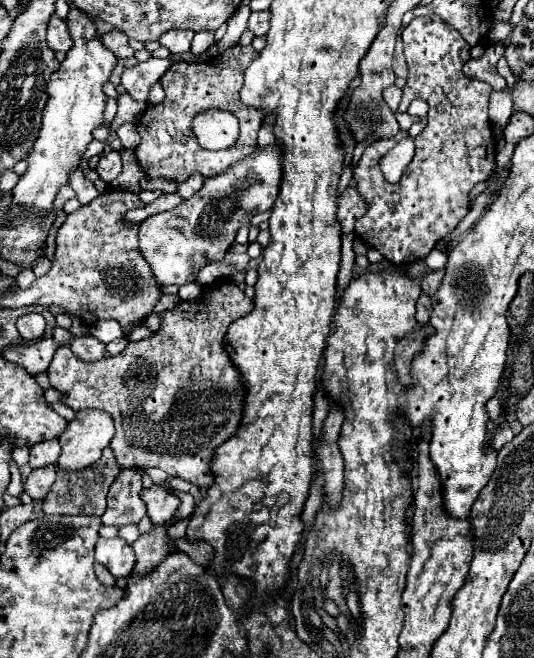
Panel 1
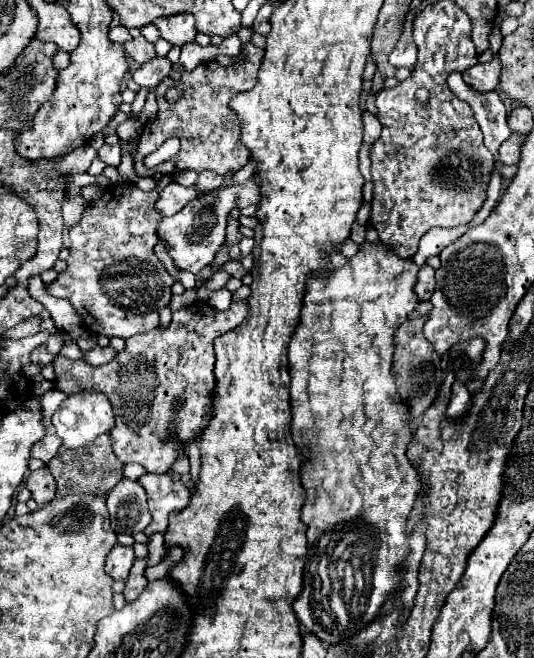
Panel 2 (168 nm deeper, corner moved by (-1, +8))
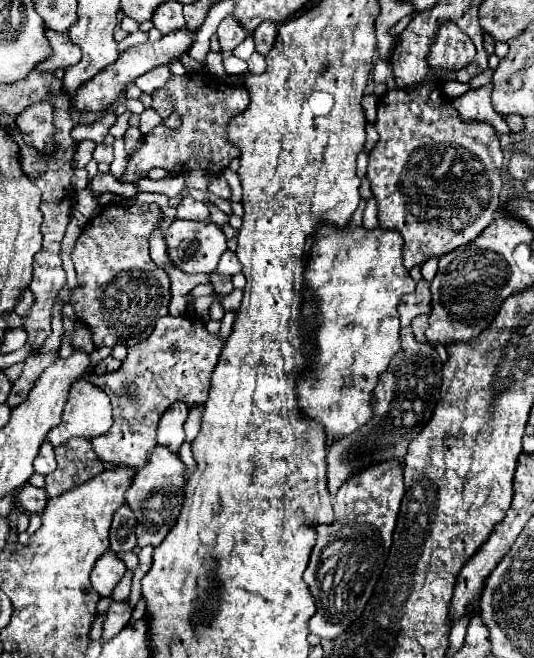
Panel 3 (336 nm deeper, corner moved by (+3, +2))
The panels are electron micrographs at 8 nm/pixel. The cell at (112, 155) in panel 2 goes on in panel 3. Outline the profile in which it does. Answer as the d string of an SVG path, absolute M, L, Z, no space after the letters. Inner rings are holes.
M99 144L93 152L93 160L99 164L99 162L107 162L111 164L113 162L113 146L107 146L107 144Z

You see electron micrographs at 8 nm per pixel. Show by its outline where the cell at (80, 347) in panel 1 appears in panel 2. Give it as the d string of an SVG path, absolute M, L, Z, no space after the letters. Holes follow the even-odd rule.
M95 346L95 348L87 350L87 352L83 352L83 358L85 358L91 366L101 366L101 364L111 362L111 360L115 358L115 354L117 354L117 352L115 352L111 346L105 346L105 348Z

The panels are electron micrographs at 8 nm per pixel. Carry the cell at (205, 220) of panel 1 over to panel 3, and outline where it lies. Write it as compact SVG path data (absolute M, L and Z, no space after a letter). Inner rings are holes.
M173 220L165 232L173 266L189 274L211 274L221 258L221 230L213 224Z

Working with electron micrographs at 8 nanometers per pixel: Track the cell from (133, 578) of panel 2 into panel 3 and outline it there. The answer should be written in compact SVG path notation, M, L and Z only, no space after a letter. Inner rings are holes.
M127 600L115 602L109 606L107 616L103 620L103 630L101 630L101 640L109 642L109 638L115 638L117 632L121 632L131 618L131 608L127 606Z

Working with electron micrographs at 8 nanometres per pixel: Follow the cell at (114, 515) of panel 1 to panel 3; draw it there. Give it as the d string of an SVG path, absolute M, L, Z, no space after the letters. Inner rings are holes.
M123 504L115 516L113 516L113 524L111 524L111 550L113 552L127 552L133 550L137 540L135 540L135 514L133 510L129 510L127 504Z

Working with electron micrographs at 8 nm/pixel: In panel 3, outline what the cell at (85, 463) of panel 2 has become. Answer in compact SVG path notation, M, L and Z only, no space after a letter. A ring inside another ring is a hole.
M71 438L69 442L57 446L55 456L57 470L45 476L45 490L51 498L63 494L73 486L81 486L85 480L105 470L101 460L93 454L89 440L85 438Z

